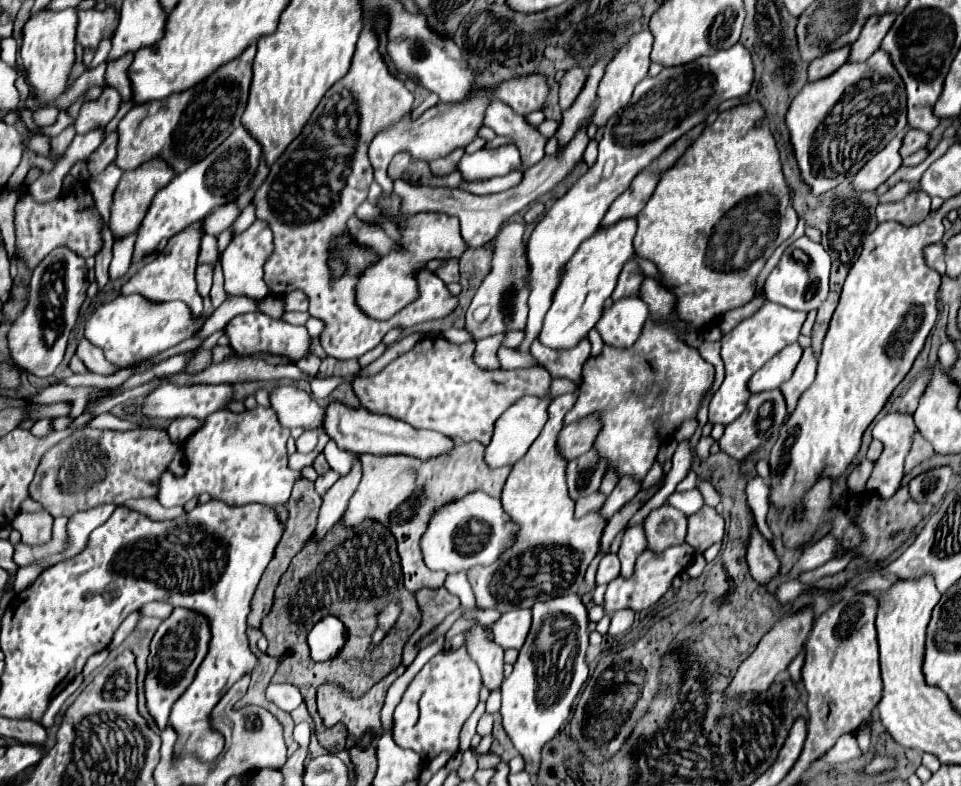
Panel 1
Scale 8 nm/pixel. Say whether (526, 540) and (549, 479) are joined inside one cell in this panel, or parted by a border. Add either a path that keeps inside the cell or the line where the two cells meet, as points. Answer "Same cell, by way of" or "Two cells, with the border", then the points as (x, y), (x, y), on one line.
Same cell, by way of (527, 528)

